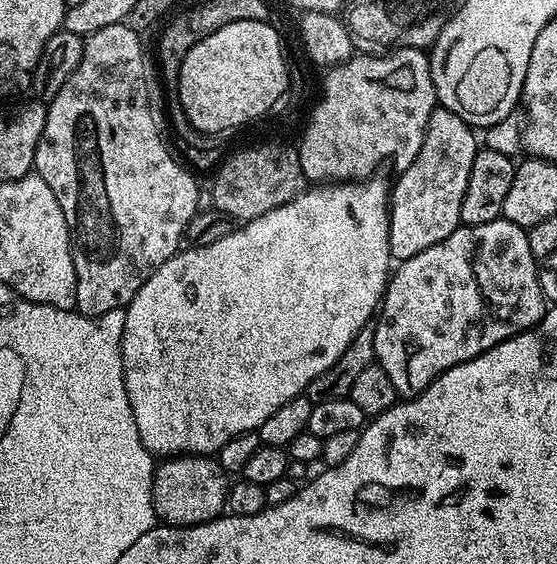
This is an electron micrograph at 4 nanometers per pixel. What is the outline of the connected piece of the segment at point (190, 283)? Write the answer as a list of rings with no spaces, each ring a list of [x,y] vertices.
[[[371,177],[361,181],[343,181],[340,183],[323,183],[307,186],[295,199],[264,213],[255,219],[247,219],[235,226],[220,241],[212,241],[212,245],[190,247],[179,250],[172,256],[132,297],[132,301],[124,308],[124,333],[122,334],[122,364],[124,365],[124,385],[126,386],[126,405],[132,409],[132,417],[136,417],[136,429],[140,433],[140,441],[155,456],[173,457],[175,455],[208,455],[213,456],[232,437],[240,437],[240,433],[257,431],[280,405],[289,399],[303,394],[306,387],[324,369],[336,365],[340,353],[352,345],[352,337],[360,333],[375,318],[386,294],[386,284],[392,274],[392,256],[388,245],[388,225],[390,224],[390,187],[379,177]]]

